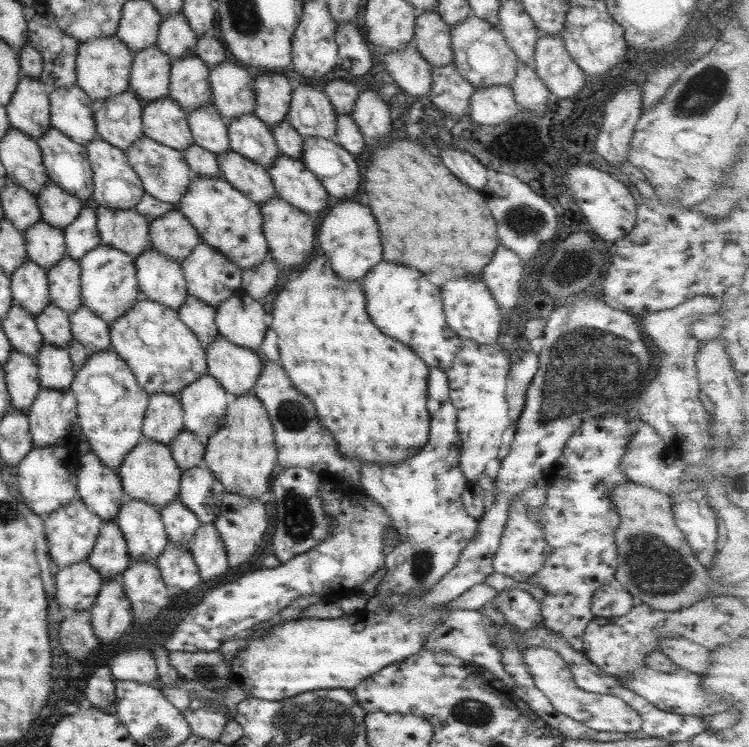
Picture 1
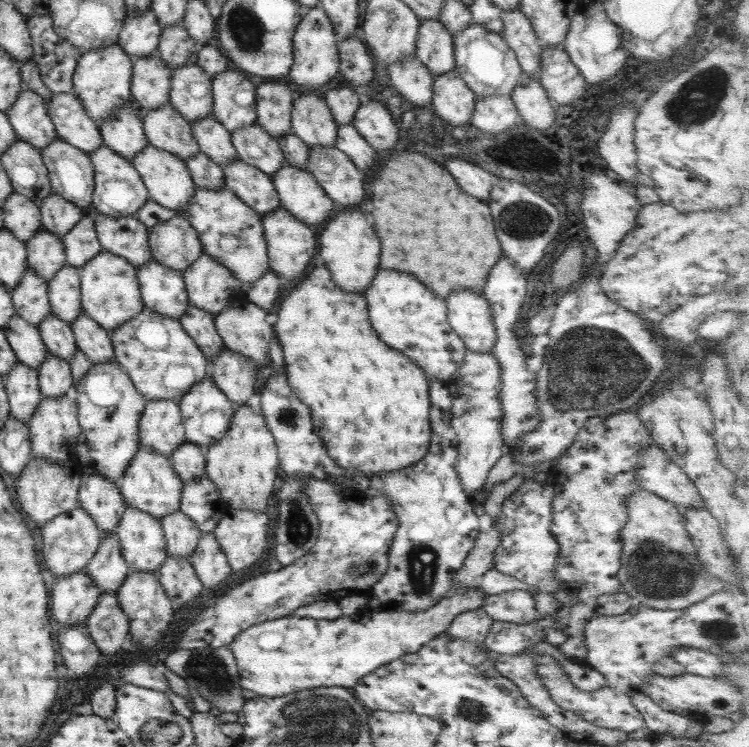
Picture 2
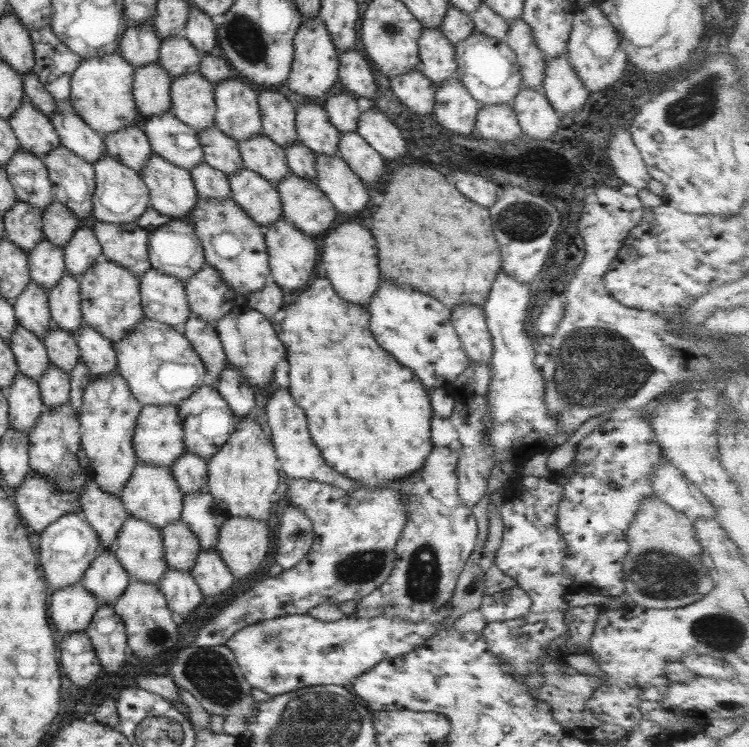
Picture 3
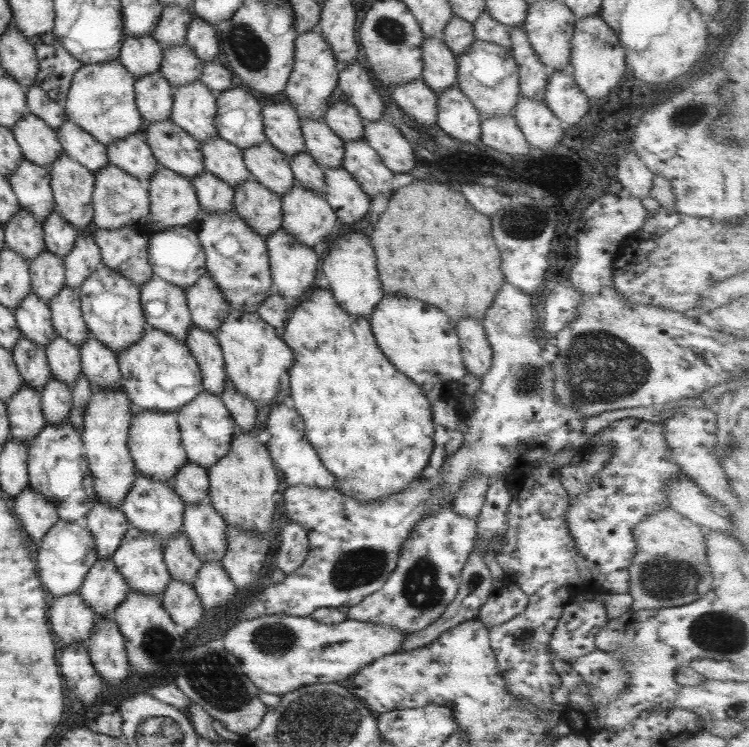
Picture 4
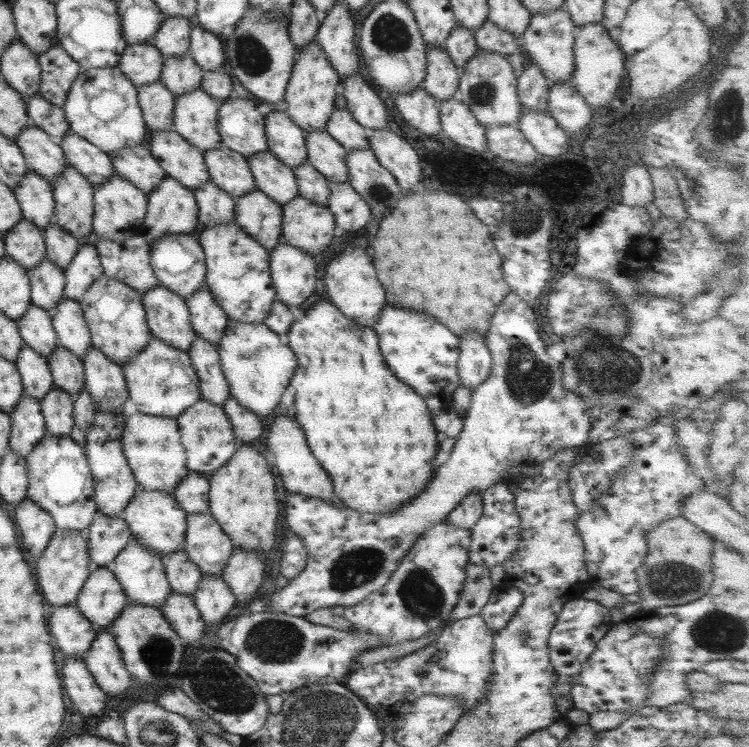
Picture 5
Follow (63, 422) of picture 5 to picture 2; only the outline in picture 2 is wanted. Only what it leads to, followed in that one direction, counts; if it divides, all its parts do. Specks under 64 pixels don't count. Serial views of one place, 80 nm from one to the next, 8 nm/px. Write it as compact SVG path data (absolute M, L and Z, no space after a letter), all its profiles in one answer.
M47 352L45 360L36 371L38 387L42 396L55 398L71 391L72 380L67 360L61 360Z

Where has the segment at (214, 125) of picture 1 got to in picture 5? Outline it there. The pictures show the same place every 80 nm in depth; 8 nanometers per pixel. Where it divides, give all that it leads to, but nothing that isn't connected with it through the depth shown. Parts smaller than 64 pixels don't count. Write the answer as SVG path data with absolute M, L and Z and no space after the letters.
M220 145L202 153L209 181L227 195L237 198L256 189L244 156Z

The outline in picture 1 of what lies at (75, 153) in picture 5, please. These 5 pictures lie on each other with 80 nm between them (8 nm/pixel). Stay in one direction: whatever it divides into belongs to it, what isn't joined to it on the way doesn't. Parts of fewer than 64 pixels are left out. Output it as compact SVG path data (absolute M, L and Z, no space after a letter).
M76 84L60 86L48 93L50 126L69 140L85 145L96 136L93 104Z

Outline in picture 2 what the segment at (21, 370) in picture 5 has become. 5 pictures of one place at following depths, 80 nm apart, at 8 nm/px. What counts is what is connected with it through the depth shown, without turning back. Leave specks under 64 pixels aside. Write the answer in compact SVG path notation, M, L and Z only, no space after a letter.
M13 314L3 332L16 360L27 368L37 370L47 353L38 328Z

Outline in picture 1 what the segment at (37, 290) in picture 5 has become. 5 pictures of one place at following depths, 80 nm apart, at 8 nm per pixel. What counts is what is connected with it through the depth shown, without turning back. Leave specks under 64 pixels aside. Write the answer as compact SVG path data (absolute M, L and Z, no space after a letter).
M38 220L22 232L26 258L46 271L65 255L62 230Z

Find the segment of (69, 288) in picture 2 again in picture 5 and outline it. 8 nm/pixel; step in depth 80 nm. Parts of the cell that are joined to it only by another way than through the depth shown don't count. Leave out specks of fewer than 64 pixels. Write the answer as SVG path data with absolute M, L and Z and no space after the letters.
M62 296L50 318L56 334L56 346L66 348L79 359L85 356L90 347L90 334L77 299Z

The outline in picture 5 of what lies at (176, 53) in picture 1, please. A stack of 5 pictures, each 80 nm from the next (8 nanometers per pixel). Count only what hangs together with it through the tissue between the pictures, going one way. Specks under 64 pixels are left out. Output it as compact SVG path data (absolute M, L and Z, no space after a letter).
M189 54L165 58L158 80L174 96L200 88L204 70L201 70Z

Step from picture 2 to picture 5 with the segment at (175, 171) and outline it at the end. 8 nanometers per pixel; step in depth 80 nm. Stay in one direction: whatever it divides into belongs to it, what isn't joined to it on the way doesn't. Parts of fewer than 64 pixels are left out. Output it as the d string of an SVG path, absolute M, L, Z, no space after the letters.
M164 174L163 181L157 185L155 191L151 191L146 196L146 208L147 212L142 220L142 226L145 230L145 242L149 246L151 246L151 243L154 244L157 239L163 238L163 236L190 235L193 228L195 228L198 209L193 191L181 187L181 184L167 177L167 174Z

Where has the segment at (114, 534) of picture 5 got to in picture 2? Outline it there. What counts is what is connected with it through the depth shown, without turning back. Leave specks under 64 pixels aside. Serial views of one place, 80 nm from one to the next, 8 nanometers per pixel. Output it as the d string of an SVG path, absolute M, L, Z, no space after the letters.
M90 464L80 466L80 472L76 500L103 533L112 532L124 511L121 493Z

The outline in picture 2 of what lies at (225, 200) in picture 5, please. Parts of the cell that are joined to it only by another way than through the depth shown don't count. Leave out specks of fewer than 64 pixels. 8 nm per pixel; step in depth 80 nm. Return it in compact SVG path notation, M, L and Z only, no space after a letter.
M197 151L184 161L187 173L197 189L217 190L224 187L223 172L220 165L209 160L201 151Z

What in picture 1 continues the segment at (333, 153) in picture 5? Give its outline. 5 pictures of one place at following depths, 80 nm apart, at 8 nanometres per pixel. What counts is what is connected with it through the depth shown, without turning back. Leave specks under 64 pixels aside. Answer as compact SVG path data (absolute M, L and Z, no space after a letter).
M310 81L296 83L290 94L286 121L302 137L331 139L336 129L336 113L325 93Z

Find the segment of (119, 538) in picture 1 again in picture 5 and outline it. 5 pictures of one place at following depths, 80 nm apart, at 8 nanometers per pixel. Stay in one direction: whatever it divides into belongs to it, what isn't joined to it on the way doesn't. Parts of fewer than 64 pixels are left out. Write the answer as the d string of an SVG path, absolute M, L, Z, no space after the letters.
M97 566L85 579L74 603L97 630L108 629L117 615L121 614L127 600L109 566Z

